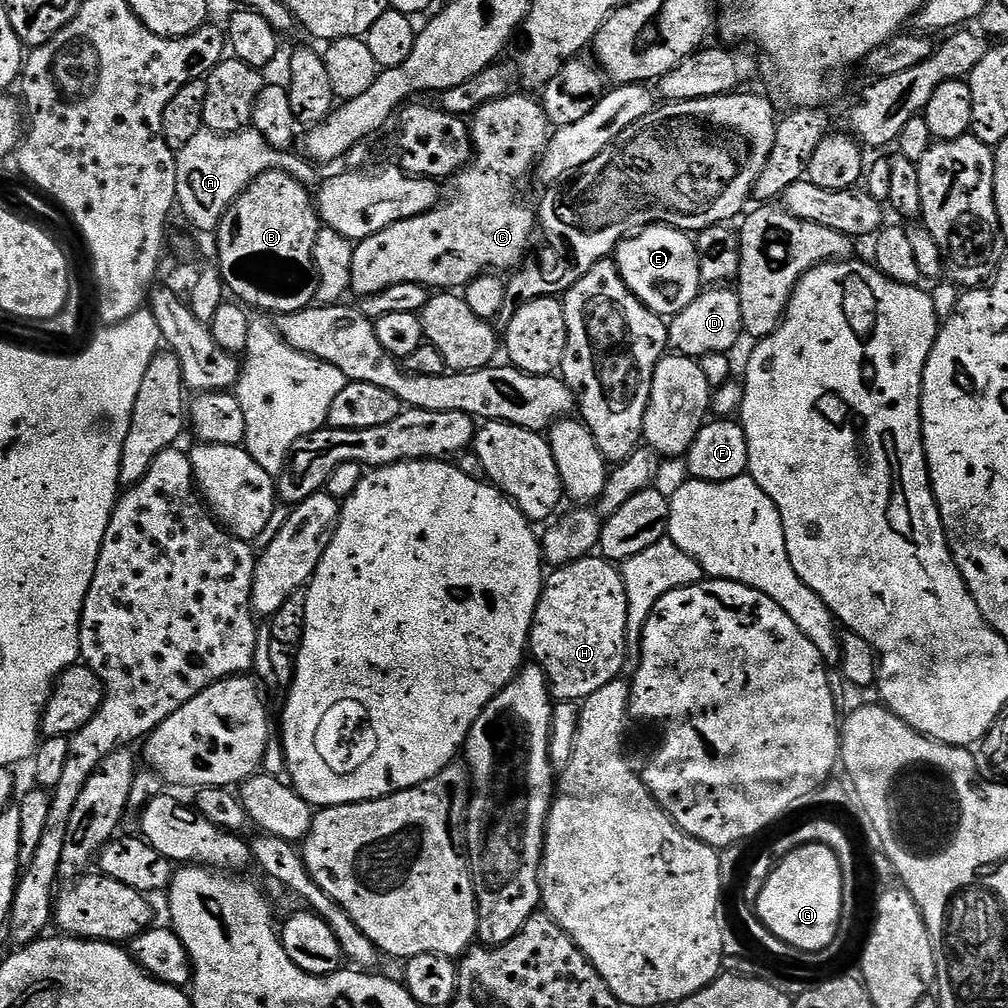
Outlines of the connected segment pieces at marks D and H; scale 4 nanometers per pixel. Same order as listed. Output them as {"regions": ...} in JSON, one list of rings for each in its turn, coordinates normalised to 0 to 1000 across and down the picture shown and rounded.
{"regions":[[[[722,284],[699,285],[671,313],[662,318],[663,343],[672,353],[683,353],[695,357],[700,351],[725,350],[726,344],[738,333],[736,323],[736,304],[732,292]]],[[[594,550],[586,552],[578,552],[576,556],[570,556],[564,560],[543,568],[540,576],[540,587],[536,590],[534,597],[534,605],[530,609],[530,617],[528,618],[528,629],[526,632],[526,651],[531,658],[536,660],[540,666],[540,672],[544,674],[544,686],[553,695],[556,696],[578,696],[585,688],[589,688],[589,685],[597,685],[597,681],[601,681],[606,675],[612,674],[616,670],[615,667],[621,660],[623,655],[623,626],[621,625],[621,613],[623,612],[623,602],[621,601],[621,581],[619,575],[615,571],[615,563],[606,556],[599,555]]]]}

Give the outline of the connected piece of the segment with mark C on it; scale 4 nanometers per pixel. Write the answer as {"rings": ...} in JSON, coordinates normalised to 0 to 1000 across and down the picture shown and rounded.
{"rings":[[[505,93],[487,99],[467,112],[466,134],[470,154],[463,167],[456,168],[447,176],[448,188],[445,190],[443,188],[442,196],[438,197],[422,214],[391,220],[383,224],[383,228],[352,243],[347,269],[349,294],[360,296],[379,292],[379,288],[387,288],[387,284],[395,284],[399,280],[419,282],[426,288],[456,288],[468,278],[489,268],[500,272],[515,267],[521,261],[520,253],[528,238],[528,226],[530,230],[533,225],[534,214],[512,195],[512,189],[523,175],[529,174],[536,156],[540,154],[546,138],[546,124],[535,98],[527,99],[524,95],[512,94]]]}

